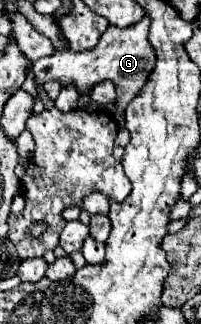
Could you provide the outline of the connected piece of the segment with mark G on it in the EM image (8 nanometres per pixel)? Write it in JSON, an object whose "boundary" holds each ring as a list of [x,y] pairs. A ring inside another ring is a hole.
{"boundary":[[[142,18],[136,26],[128,26],[126,30],[118,30],[114,26],[108,26],[104,36],[100,38],[98,46],[84,52],[72,52],[62,50],[54,52],[48,58],[40,58],[38,62],[30,64],[30,72],[34,76],[34,84],[42,86],[46,82],[58,82],[62,88],[76,84],[98,84],[102,80],[112,80],[118,92],[114,118],[124,128],[124,110],[126,104],[140,92],[140,86],[144,86],[148,74],[152,72],[152,48],[148,46],[148,18]]]}

